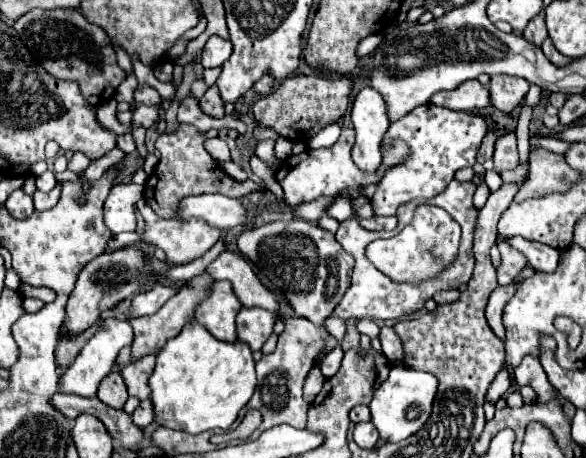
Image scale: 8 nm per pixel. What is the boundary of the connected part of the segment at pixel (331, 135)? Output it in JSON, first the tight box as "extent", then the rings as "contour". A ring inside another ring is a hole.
{"extent":[306,123,342,149],"contour":[[[330,123],[330,125],[326,125],[324,129],[320,129],[314,137],[310,137],[310,139],[306,141],[306,147],[310,147],[310,149],[316,149],[316,147],[330,147],[332,143],[338,141],[340,131],[342,131],[342,127],[340,127],[338,123]]]}

